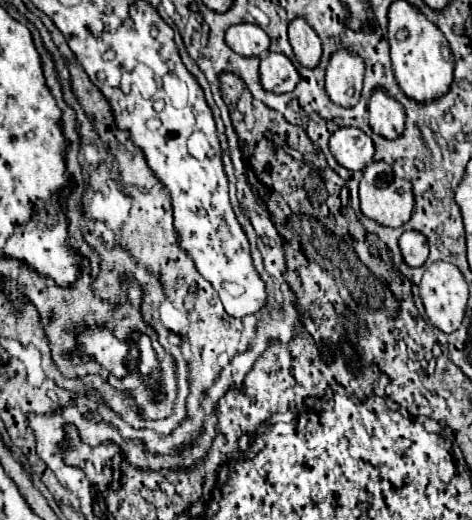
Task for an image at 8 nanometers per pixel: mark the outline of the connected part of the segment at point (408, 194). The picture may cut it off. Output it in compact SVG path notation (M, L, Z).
M372 161L364 169L364 177L360 181L360 209L366 217L386 225L386 227L402 227L410 221L414 213L414 191L412 183L404 177L396 177L394 169L384 161Z

